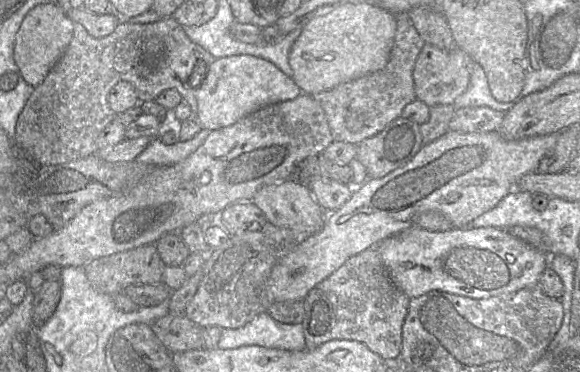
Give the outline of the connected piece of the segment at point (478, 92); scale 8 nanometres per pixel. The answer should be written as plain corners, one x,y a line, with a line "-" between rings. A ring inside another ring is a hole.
470,60
470,82
460,96
455,99
454,107
485,106
494,110
507,112
515,106
515,102
499,102
489,88
487,76
480,64

